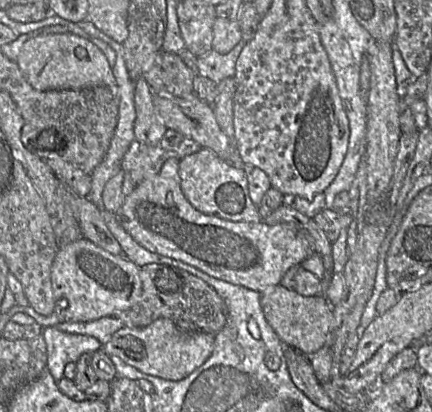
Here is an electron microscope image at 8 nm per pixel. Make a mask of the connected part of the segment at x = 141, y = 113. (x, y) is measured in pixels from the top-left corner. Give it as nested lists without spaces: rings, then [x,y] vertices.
[[[143,78],[135,80],[134,106],[135,139],[149,146],[157,145],[167,131],[167,127],[156,113],[153,91]]]

